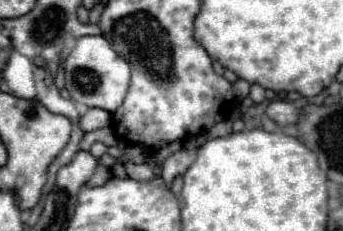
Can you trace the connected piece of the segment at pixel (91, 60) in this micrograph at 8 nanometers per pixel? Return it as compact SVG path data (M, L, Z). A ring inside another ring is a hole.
M82 36L78 38L76 48L66 58L66 90L70 98L88 108L102 108L106 112L114 112L130 86L130 64L118 56L110 42L104 36Z

